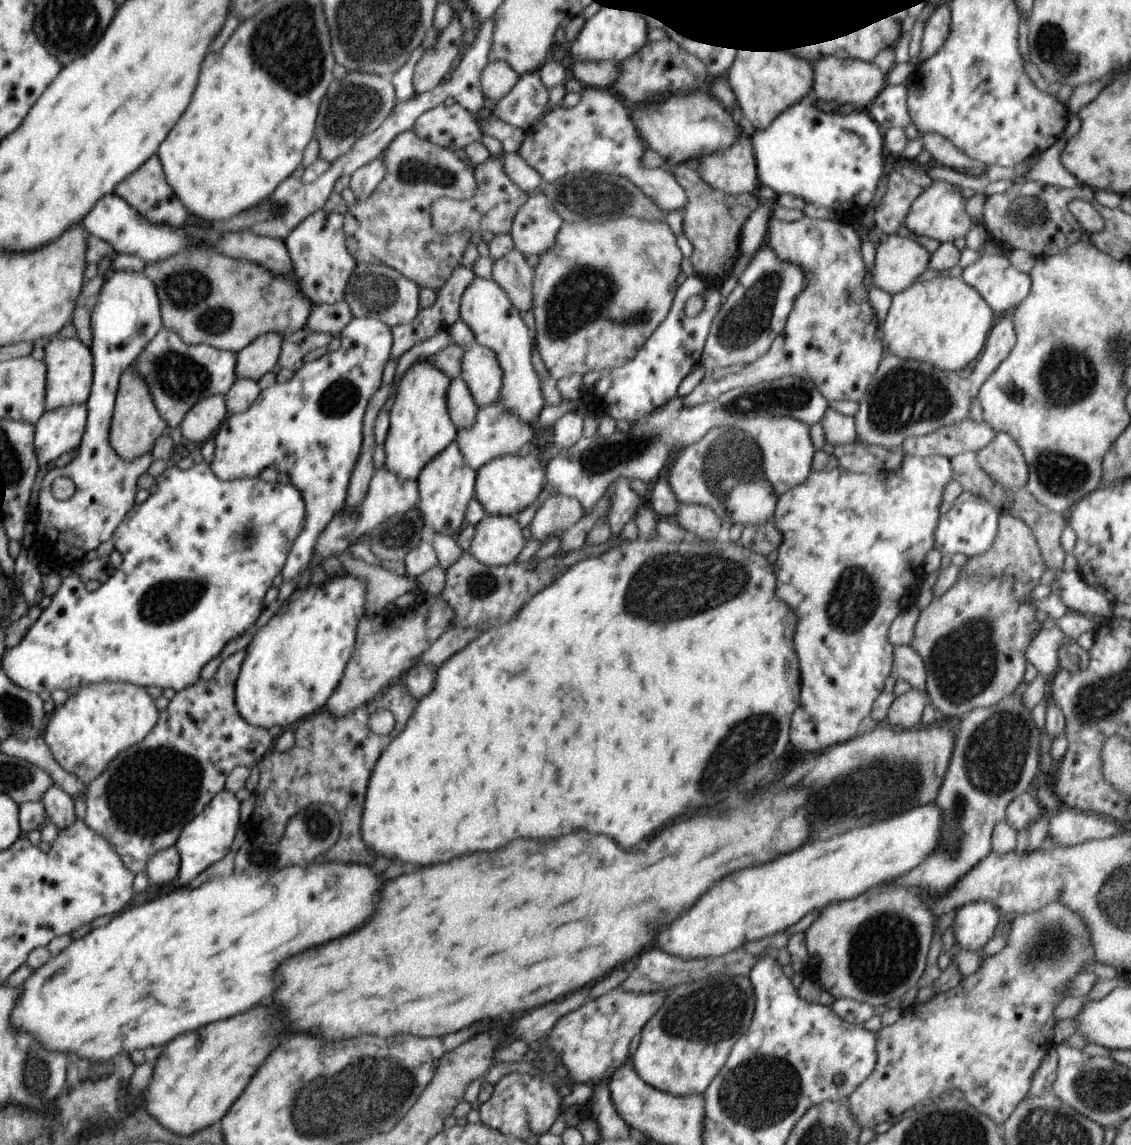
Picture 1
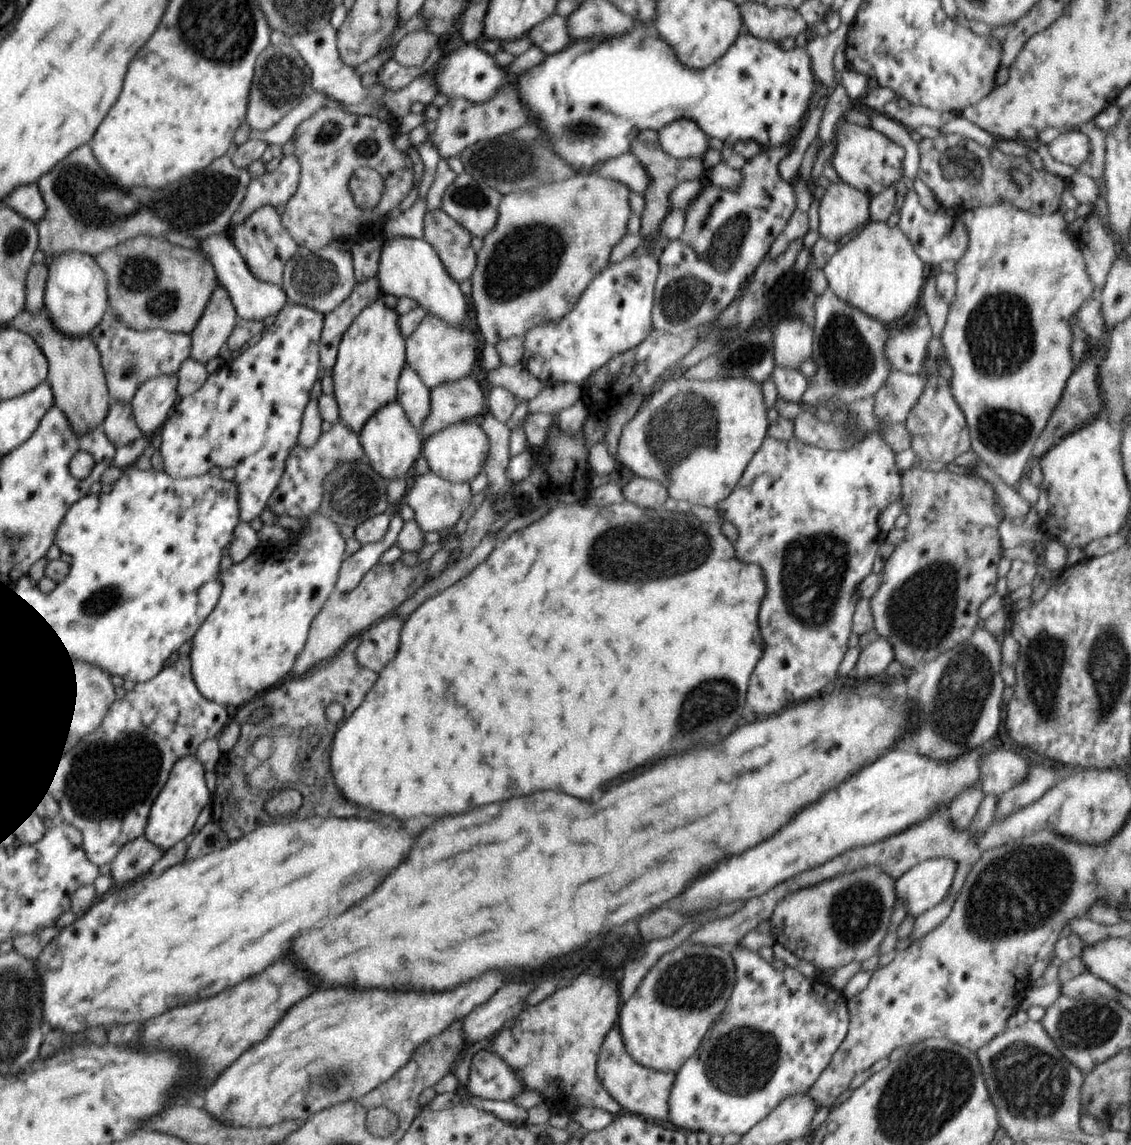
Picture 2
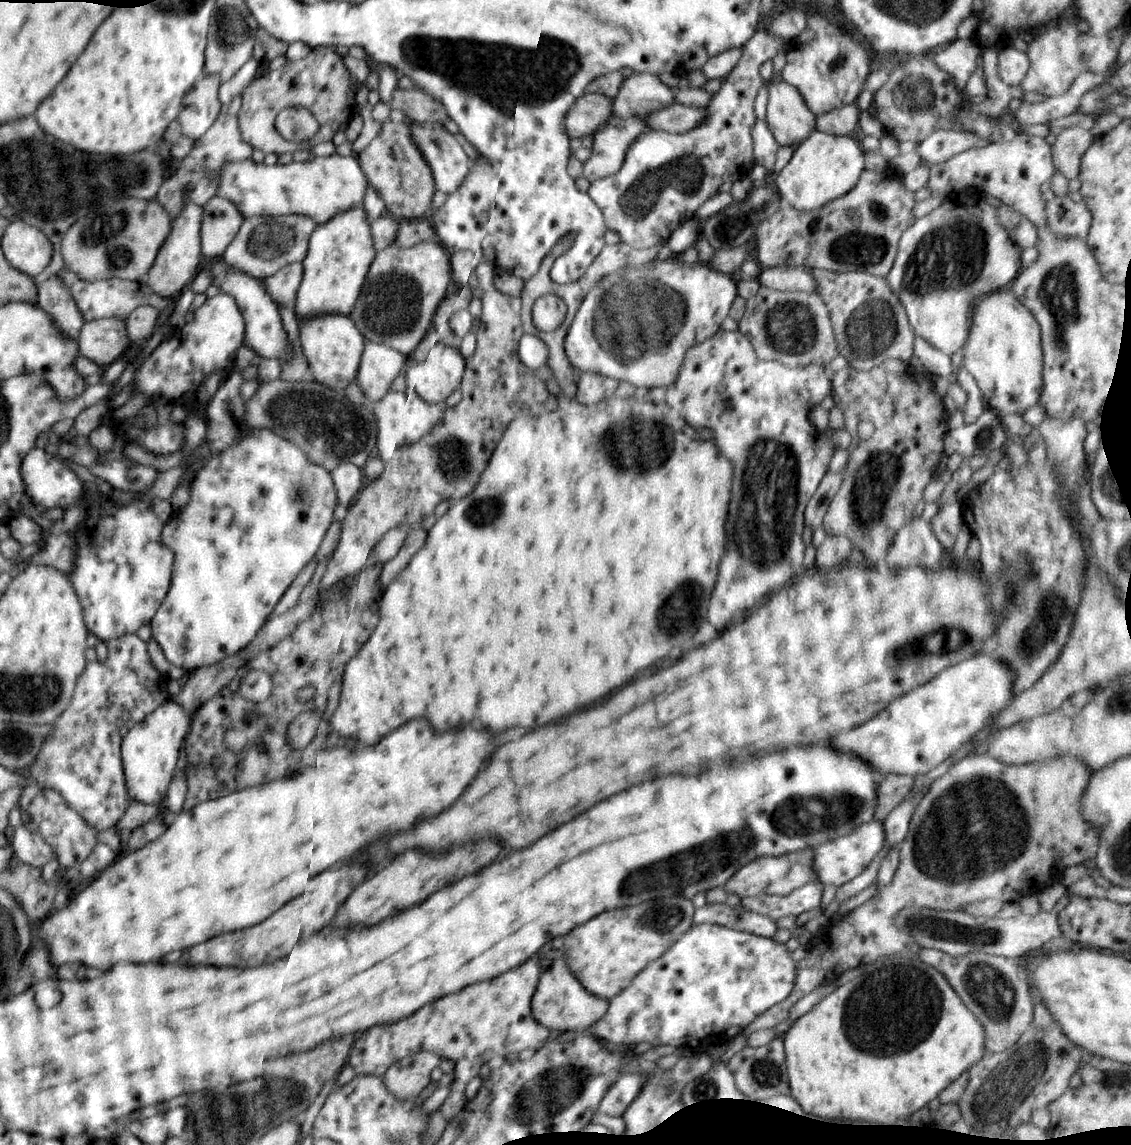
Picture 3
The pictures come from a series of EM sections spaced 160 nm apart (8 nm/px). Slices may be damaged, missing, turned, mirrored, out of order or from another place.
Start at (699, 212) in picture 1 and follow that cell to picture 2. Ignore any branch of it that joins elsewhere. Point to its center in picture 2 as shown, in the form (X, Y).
(666, 174)

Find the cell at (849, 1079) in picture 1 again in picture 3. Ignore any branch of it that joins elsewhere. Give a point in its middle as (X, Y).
(711, 985)

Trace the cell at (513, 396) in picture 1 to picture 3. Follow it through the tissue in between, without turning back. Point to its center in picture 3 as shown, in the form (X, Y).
(324, 187)

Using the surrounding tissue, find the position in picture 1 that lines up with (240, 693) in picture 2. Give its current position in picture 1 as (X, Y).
(287, 716)

